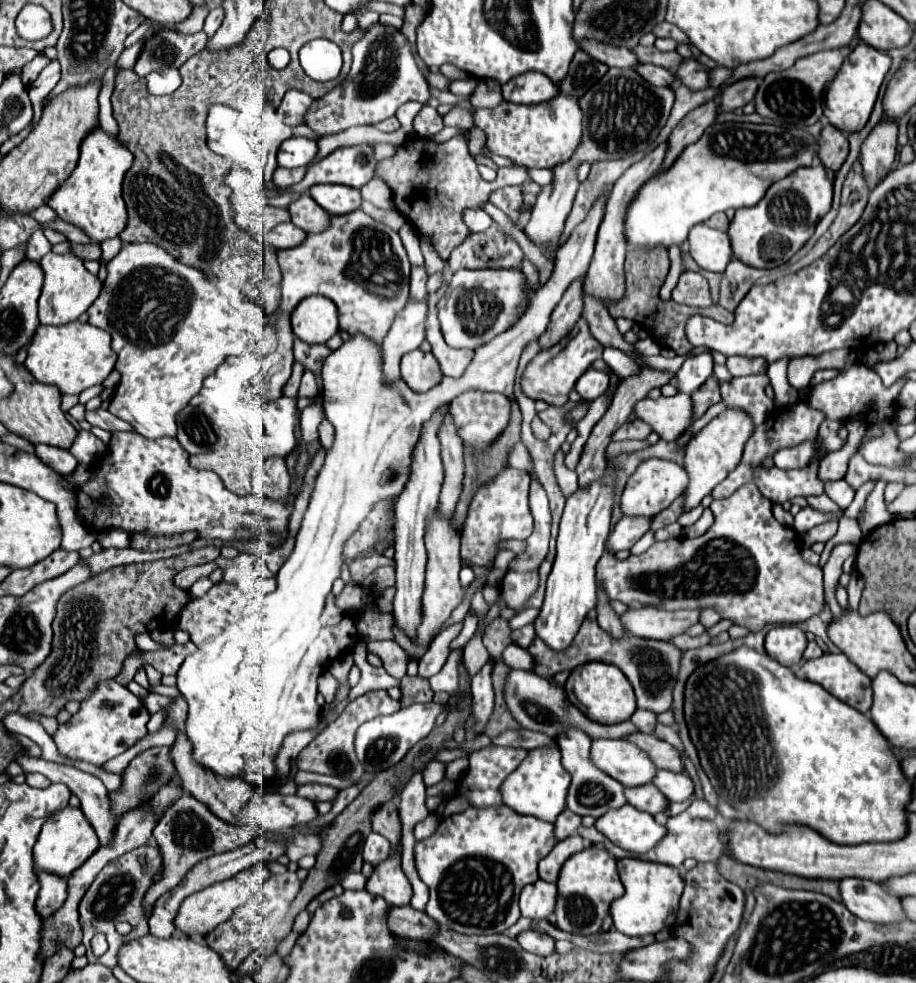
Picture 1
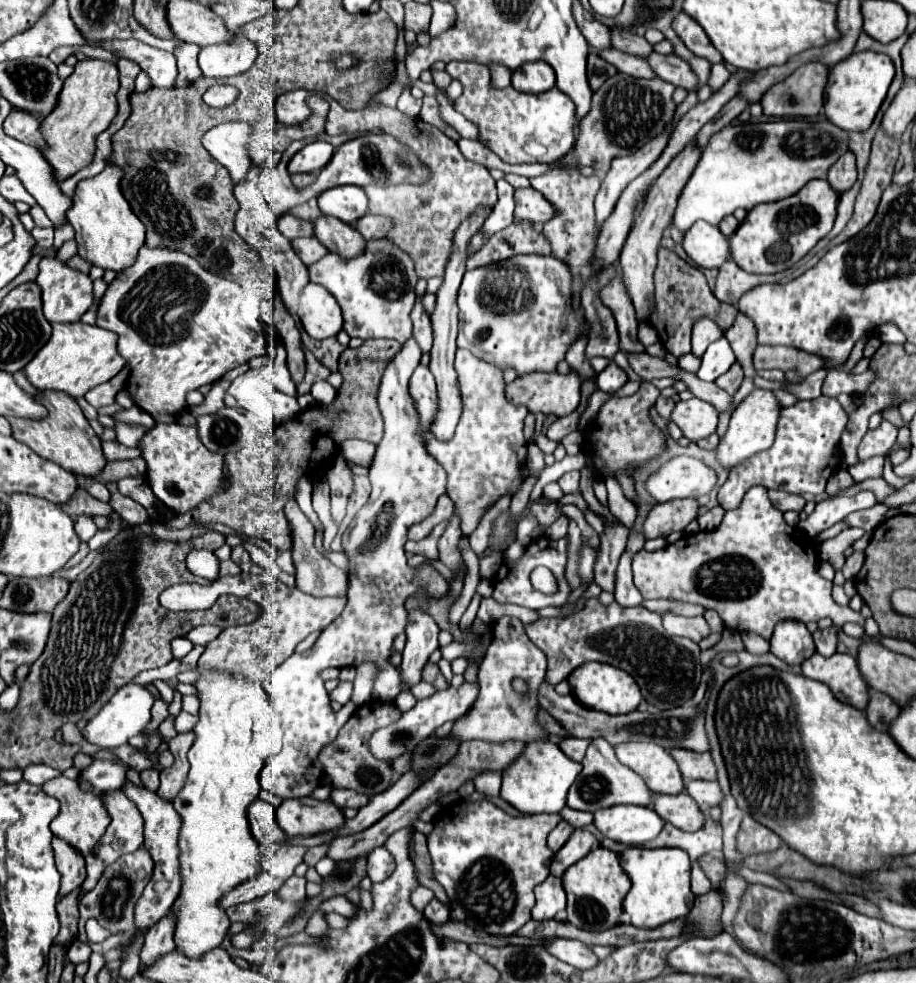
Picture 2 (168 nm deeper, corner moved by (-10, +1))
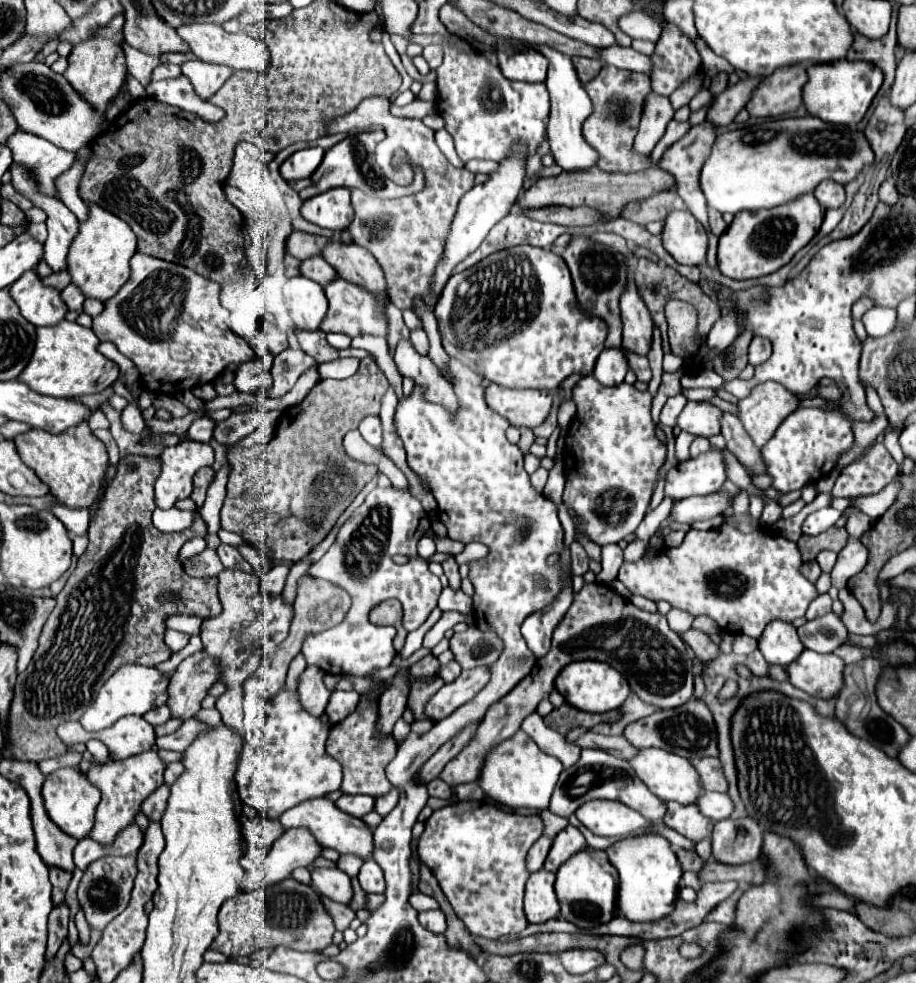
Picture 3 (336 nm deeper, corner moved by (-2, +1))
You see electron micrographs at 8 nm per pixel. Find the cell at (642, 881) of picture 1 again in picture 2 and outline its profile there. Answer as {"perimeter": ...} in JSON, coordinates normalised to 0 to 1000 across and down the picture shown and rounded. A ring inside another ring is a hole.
{"perimeter":[[[684,862],[678,868],[678,880],[691,898],[680,917],[680,925],[687,929],[693,943],[715,945],[728,937],[752,931],[759,919],[759,910],[754,906],[754,878],[750,868],[743,864]]]}

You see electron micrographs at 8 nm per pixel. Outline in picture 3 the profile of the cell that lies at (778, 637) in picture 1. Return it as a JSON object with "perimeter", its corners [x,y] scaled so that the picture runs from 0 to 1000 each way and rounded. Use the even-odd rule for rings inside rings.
{"perimeter":[[[842,632],[842,636],[837,636],[833,646],[829,648],[829,662],[833,664],[837,674],[859,679],[874,666],[877,660],[879,658],[870,648],[870,640],[864,634]]]}

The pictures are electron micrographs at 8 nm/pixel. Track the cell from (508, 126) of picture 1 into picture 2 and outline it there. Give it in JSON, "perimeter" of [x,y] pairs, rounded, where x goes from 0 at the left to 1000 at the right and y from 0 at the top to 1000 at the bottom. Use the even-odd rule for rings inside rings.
{"perimeter":[[[512,62],[488,64],[488,74],[505,84],[505,97],[497,101],[497,111],[523,127],[525,141],[551,166],[606,166],[626,152],[632,121],[628,107],[608,89],[588,97],[567,95],[560,89],[538,91],[534,68]]]}

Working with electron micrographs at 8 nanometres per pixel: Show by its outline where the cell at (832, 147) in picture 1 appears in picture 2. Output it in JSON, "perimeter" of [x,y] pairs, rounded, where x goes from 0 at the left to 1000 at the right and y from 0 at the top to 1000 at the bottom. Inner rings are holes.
{"perimeter":[[[925,154],[920,160],[916,160],[907,172],[905,172],[905,180],[903,184],[907,186],[907,190],[914,196],[925,194],[936,182],[936,172],[933,172],[933,158],[929,154]]]}

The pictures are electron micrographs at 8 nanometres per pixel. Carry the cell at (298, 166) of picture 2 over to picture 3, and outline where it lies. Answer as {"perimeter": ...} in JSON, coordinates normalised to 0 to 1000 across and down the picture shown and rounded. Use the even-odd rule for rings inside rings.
{"perimeter":[[[333,150],[324,156],[320,156],[318,160],[313,160],[313,164],[305,170],[307,180],[311,184],[320,184],[320,182],[333,182],[340,180],[342,174],[348,170],[350,162],[353,162],[353,152],[350,150]]]}

